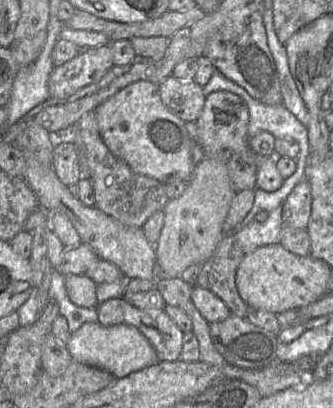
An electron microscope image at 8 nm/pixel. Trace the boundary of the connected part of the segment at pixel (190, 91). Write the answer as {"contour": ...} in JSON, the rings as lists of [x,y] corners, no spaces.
{"contour":[[[172,75],[159,84],[159,94],[165,107],[185,123],[198,119],[206,98],[195,81],[183,82]]]}

